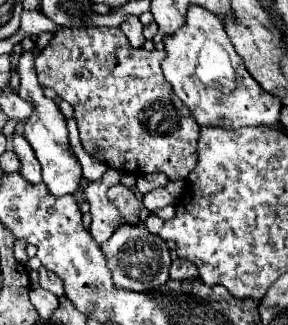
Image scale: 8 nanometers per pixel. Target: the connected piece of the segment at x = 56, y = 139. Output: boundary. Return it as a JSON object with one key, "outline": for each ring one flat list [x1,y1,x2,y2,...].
{"outline":[[24,52,18,64,18,74,20,74,20,90,18,94,22,98,26,98,28,102,32,102,34,112,32,116,26,120,24,124,24,138,28,140,28,144,32,146,40,166,42,166,42,178,44,184,48,186,48,190,54,196,64,196,64,194,74,194,78,190,80,184,80,164,76,162,76,158,72,156,72,150,68,146,68,130,66,130,66,120,60,114,58,106,54,104,54,100,46,98,42,94,42,86,38,82,36,70,34,70,34,54,32,52]]}

